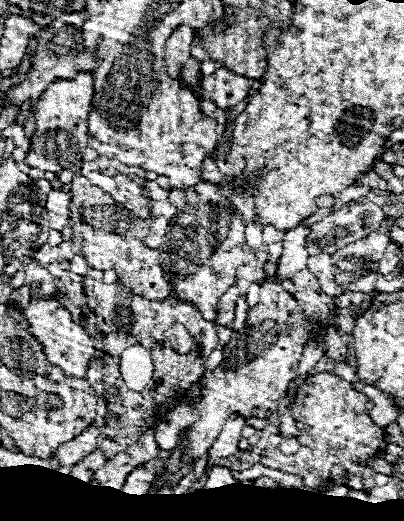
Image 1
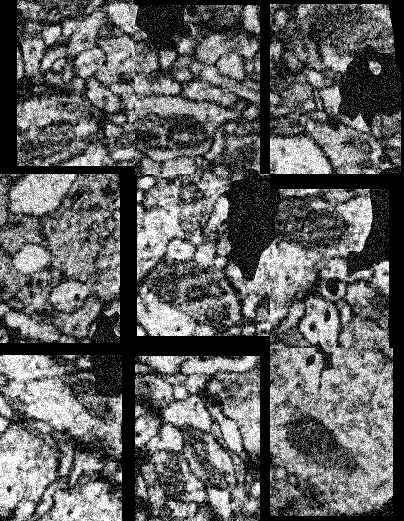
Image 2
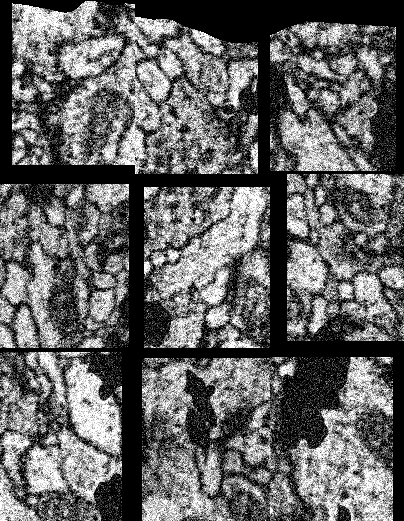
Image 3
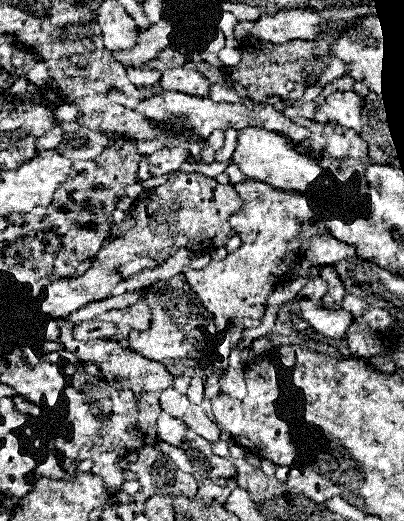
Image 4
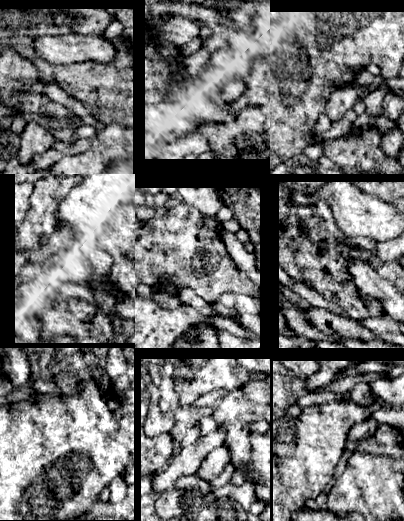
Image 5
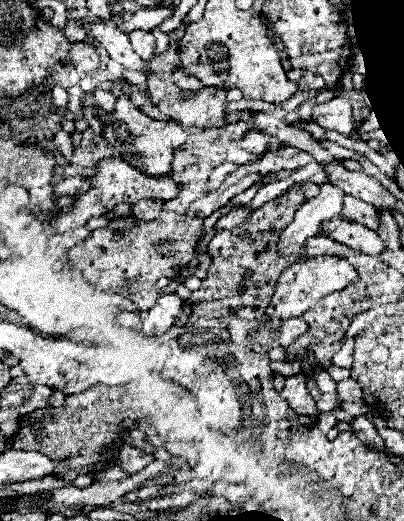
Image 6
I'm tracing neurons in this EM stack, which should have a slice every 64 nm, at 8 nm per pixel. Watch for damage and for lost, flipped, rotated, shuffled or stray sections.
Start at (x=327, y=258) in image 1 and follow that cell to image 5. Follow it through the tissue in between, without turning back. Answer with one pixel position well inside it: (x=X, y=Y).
(x=212, y=465)

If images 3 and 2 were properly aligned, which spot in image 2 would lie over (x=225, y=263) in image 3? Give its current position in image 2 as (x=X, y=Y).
(x=150, y=265)

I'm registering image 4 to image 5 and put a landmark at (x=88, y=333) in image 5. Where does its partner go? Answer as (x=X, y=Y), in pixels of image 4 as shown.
(x=308, y=312)

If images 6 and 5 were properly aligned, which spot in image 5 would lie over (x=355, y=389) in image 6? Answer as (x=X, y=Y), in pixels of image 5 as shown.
(x=396, y=112)

